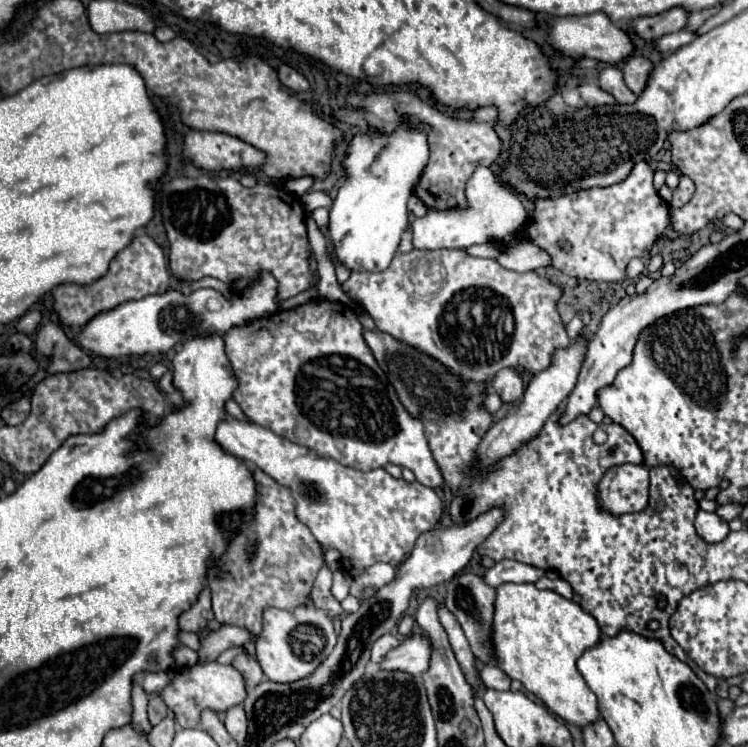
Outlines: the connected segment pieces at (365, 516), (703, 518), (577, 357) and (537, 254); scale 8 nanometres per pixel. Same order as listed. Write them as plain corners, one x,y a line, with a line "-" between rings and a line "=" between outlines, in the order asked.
226,417
218,423
214,441
232,457
252,461
266,475
286,485
298,503
298,517
324,549
338,549
342,553
342,567
354,577
366,567
384,561
398,567
414,549
420,533
430,531
442,515
442,501
434,489
418,481
406,483
394,479
384,469
368,473
348,469
338,461
316,457
310,449
296,445
266,427
250,421
=
702,509
698,511
694,525
696,525
698,535
704,541
708,541
708,543
718,543
718,541
722,541
730,533
728,521
724,521
716,513
708,513
708,511
702,511
=
580,335
568,347
556,349
552,353
552,363
548,369
538,371
530,377
530,383
524,389
522,401
516,407
512,407
504,419
494,423
490,431
486,433
484,441
480,443
480,457
484,457
484,461
496,461
496,457
506,457
508,453
514,453
516,449
520,449
520,445
524,445
524,441
528,441
528,437
534,437
542,429
544,421
572,393
582,361
584,361
584,355
586,355
586,347
588,347
588,339
=
520,241
516,247
510,247
502,253
498,263
512,271
536,271
540,267
550,267
552,259
542,247
530,241

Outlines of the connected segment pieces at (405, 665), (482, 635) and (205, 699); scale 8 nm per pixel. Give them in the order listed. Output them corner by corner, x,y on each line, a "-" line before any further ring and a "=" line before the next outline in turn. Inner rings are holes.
420,635
406,637
396,649
386,653
380,669
422,675
428,669
428,639
=
462,573
462,575
454,577
446,587
446,601
444,603
458,617
458,621
460,621
466,637
468,637
468,643
470,643
472,651
484,663
496,663
494,655
492,655
492,641
490,641
494,597
496,597
496,591
490,585
486,585
484,579
478,577
476,573
=
206,663
206,665
194,665
176,675
172,685
168,685
162,691
164,703
174,711
176,721
180,727
196,727
200,721
202,709
212,709
212,711
226,711
232,705
240,705
246,697
244,689
244,679
232,665
222,665
222,663

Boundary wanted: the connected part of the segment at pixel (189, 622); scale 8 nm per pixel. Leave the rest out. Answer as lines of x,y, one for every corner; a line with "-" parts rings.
206,585
200,591
198,601
178,617
178,625
182,631
202,633
202,631
206,631
208,619
214,619
214,613
212,613
212,605
210,605
210,589

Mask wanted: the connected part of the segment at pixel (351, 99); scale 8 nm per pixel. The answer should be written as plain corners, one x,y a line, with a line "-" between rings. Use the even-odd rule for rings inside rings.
392,89
382,93
368,93
368,95
346,95
346,103
352,107
362,107
382,121
400,121
402,113
412,115
412,121
422,121
426,127
432,127
428,131
428,143
430,143
430,161
422,173
422,179
416,187
416,195
420,201
430,209
450,209
450,207
464,207
464,185
468,177
472,175
472,169
478,165
490,167
492,161
500,157
502,141
498,139
496,131
490,123
476,121
472,117
456,119
448,117
446,113
438,111
436,107
424,103
418,95
406,89

